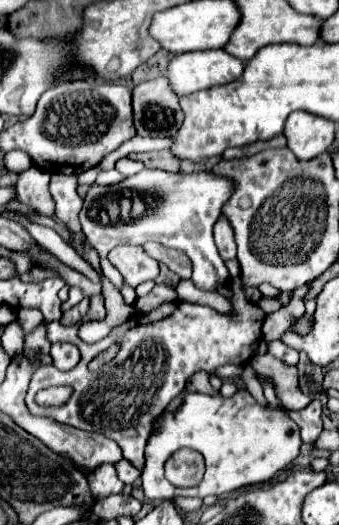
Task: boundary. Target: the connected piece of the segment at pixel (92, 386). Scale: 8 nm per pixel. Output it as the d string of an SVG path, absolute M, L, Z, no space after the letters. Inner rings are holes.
M240 276L230 278L228 290L232 292L230 314L220 314L210 306L198 306L190 302L180 304L162 304L160 308L138 314L118 326L116 338L120 344L118 354L104 364L98 372L88 370L88 362L108 348L98 348L98 342L86 346L84 340L76 334L76 324L64 328L58 322L46 324L46 338L50 342L72 342L82 352L82 360L76 368L68 372L60 372L54 366L38 368L30 382L30 390L26 394L26 404L36 414L46 414L62 424L80 428L80 430L94 430L106 438L118 442L122 456L134 464L138 470L144 468L144 446L148 442L152 424L158 414L176 398L186 380L196 374L198 370L212 372L218 366L246 364L254 354L256 346L262 340L262 326L264 326L264 310L250 302L244 292L244 284ZM50 386L68 386L72 388L72 398L68 404L42 408L36 404L34 396Z

